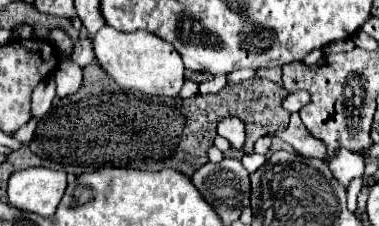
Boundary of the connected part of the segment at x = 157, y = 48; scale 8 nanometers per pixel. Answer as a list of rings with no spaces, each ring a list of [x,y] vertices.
[[[103,26],[93,38],[93,50],[99,66],[107,70],[109,76],[123,88],[155,96],[171,96],[171,98],[175,98],[183,88],[185,66],[179,52],[175,52],[171,44],[167,44],[163,38],[151,32],[135,30],[123,34],[111,26]]]

